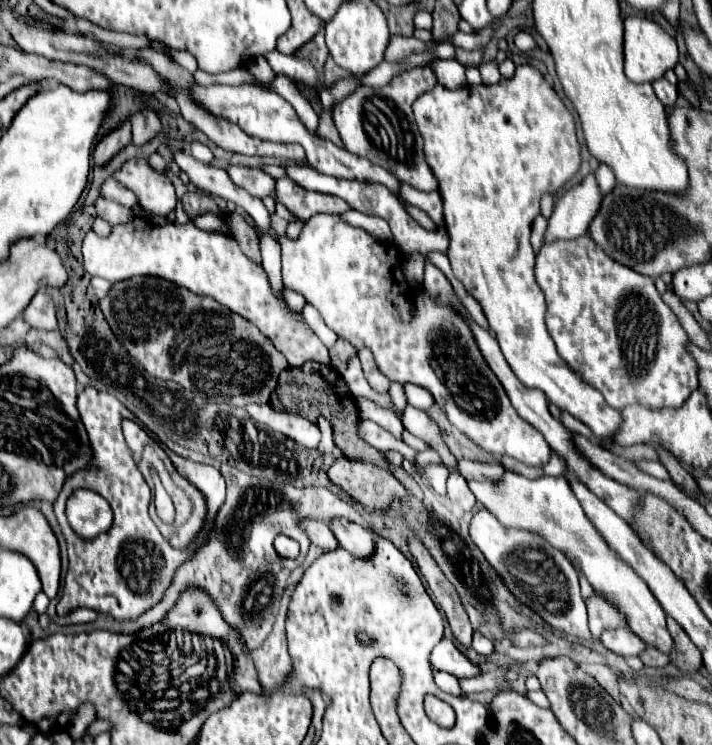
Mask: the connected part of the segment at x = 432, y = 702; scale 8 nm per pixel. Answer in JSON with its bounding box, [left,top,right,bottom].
[425,694,456,728]

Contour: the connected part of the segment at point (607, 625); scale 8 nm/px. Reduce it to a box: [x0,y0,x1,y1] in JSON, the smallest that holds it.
[587,594,627,638]

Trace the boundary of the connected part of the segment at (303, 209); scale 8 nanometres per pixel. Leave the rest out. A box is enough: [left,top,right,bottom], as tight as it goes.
[277,176,351,220]

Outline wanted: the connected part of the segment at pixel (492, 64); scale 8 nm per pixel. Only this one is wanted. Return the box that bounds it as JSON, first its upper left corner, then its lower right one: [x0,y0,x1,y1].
[479,60,501,84]

